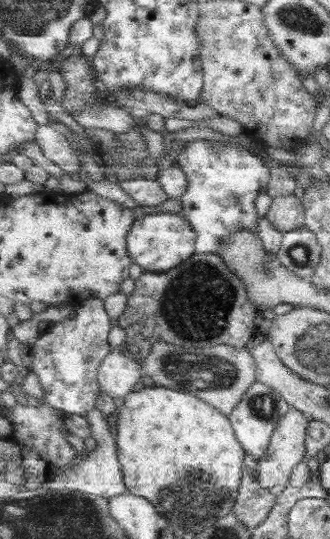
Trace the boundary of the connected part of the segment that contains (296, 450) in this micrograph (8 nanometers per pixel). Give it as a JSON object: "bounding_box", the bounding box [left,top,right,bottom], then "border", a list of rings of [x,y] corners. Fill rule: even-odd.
{"bounding_box":[257,408,310,486],"border":[[[292,408],[280,420],[273,433],[267,456],[257,462],[261,486],[287,486],[291,472],[305,460],[307,454],[307,430],[310,419],[303,411]]]}

